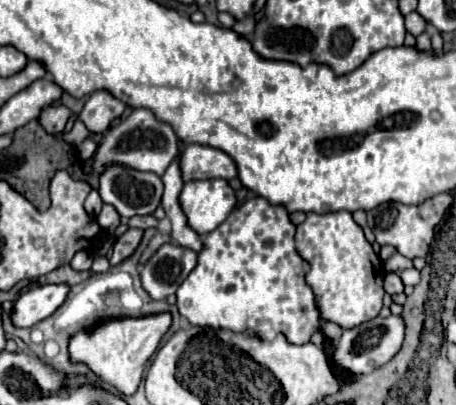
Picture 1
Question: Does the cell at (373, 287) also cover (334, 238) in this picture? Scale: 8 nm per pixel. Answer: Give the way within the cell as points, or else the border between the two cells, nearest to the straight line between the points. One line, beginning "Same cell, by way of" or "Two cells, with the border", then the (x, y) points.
Same cell, by way of (360, 260)

